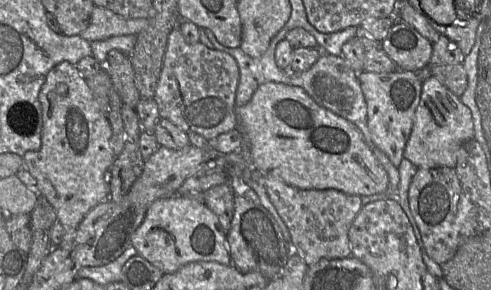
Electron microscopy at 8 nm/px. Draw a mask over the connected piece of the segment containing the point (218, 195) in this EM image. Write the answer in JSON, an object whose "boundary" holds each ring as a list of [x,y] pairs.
{"boundary":[[[229,182],[202,192],[203,202],[216,215],[226,233],[231,226],[234,213],[234,192]]]}

